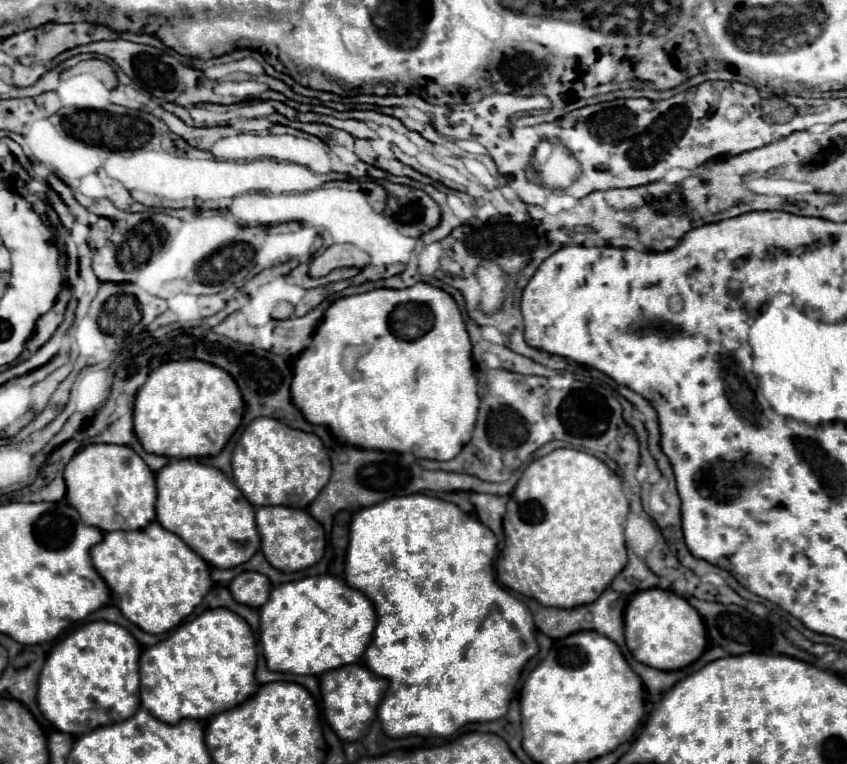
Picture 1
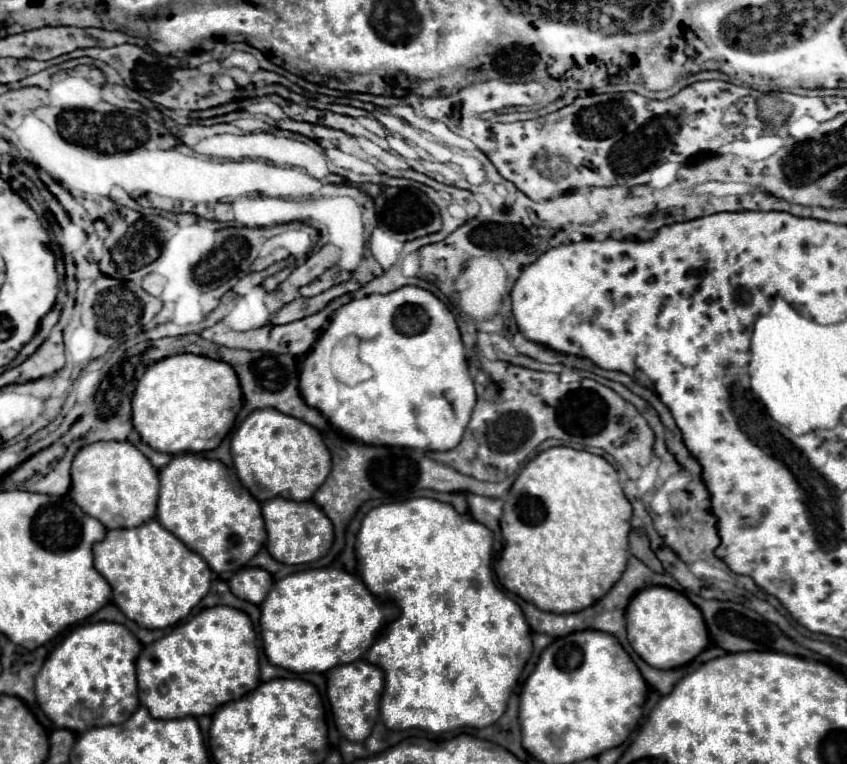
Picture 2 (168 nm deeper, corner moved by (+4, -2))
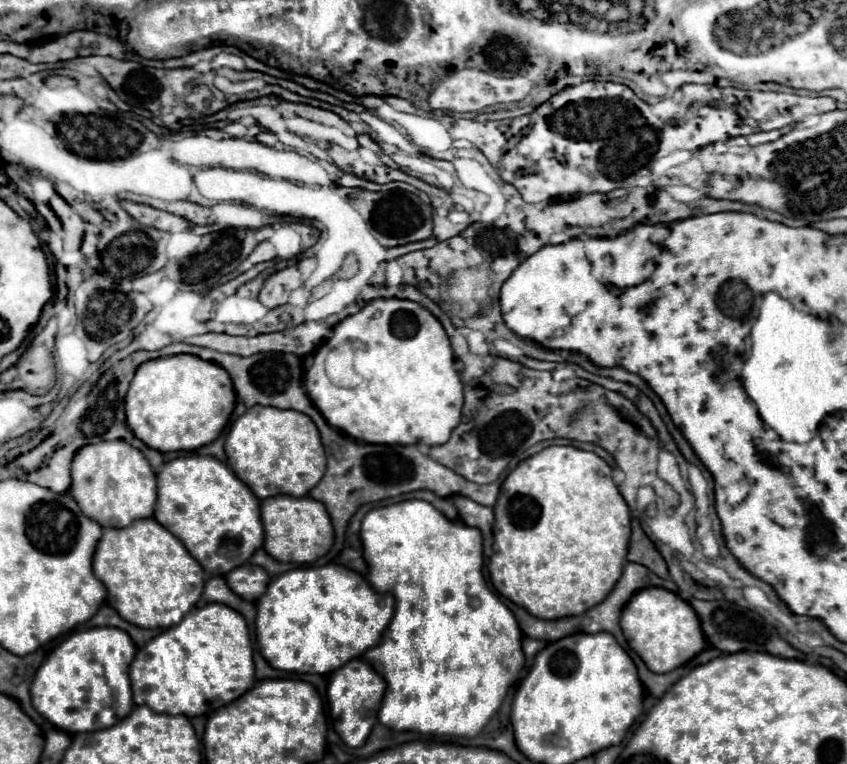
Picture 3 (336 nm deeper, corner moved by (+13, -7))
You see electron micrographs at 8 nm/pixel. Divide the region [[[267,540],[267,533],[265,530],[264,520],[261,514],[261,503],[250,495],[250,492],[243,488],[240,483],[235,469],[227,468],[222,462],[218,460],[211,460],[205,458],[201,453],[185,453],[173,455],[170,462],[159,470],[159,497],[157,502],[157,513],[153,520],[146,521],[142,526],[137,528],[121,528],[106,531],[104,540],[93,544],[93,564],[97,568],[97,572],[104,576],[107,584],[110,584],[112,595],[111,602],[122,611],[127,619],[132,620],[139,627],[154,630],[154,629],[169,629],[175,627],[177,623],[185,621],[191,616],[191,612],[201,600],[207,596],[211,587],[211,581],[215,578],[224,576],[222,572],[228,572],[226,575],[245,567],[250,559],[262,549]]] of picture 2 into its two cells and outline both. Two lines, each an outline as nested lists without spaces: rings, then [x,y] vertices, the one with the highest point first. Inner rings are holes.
[[[201,453],[173,455],[170,462],[159,470],[159,497],[156,520],[173,532],[185,546],[208,563],[213,573],[222,577],[245,567],[265,545],[267,533],[261,514],[261,503],[243,488],[235,469],[227,468],[218,460],[205,458]]]
[[[156,519],[146,521],[137,528],[107,530],[104,540],[93,544],[92,553],[94,568],[97,568],[97,572],[104,576],[107,584],[111,586],[111,602],[127,619],[149,630],[170,630],[177,623],[187,620],[194,607],[207,596],[211,581],[215,578],[208,563],[189,550],[182,540],[163,528]]]

